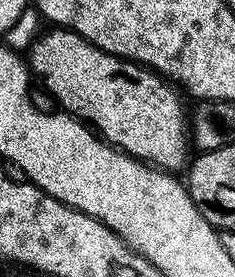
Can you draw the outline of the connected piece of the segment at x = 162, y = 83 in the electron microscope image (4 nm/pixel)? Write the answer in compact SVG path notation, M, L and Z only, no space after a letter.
M54 26L49 30L51 32L44 33L31 46L28 67L37 79L38 76L42 79L43 86L58 99L57 107L85 122L107 144L121 148L129 156L144 160L147 164L171 174L181 173L188 164L188 112L182 109L182 100L178 97L179 89L157 72L150 71L134 60L121 60L116 54L108 54L68 28Z

